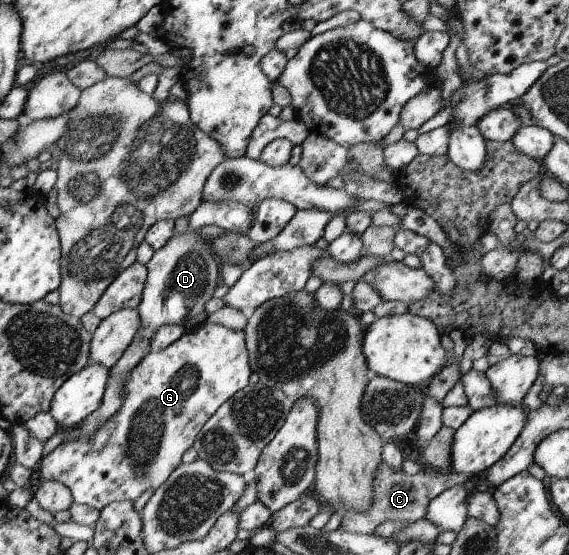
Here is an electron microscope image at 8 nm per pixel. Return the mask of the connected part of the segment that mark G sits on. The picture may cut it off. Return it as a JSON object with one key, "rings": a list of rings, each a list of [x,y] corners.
{"rings":[[[206,320],[197,329],[186,331],[163,350],[150,351],[129,372],[123,384],[123,402],[119,410],[93,434],[62,442],[38,463],[45,481],[60,482],[69,489],[72,500],[100,510],[110,502],[133,502],[145,490],[152,491],[177,468],[181,454],[192,446],[197,432],[209,417],[238,390],[247,386],[251,373],[243,331],[235,332]]]}

